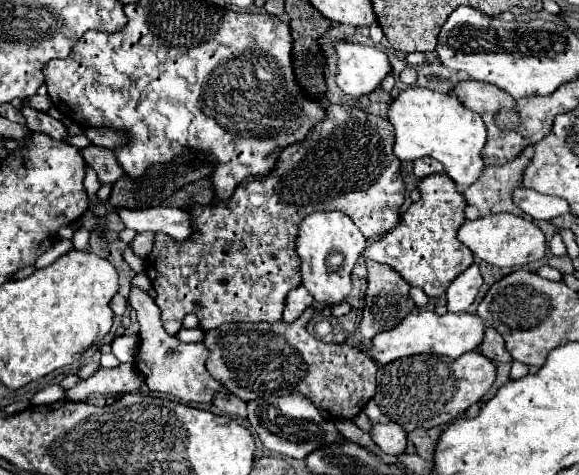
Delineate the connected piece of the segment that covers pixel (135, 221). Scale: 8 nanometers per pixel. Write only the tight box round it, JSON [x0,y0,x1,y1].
[117,208,193,242]

